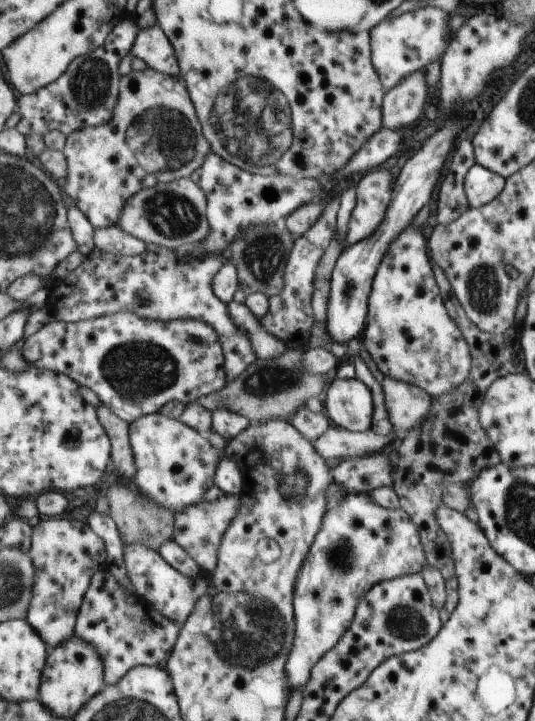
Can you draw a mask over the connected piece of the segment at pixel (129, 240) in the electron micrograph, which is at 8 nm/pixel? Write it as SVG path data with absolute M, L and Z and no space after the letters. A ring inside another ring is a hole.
M116 225L98 229L95 233L95 242L97 250L124 257L144 255L149 250L149 245L144 240L130 235Z

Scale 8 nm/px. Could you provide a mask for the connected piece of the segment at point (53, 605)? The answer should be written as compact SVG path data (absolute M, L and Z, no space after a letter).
M68 517L64 520L59 518L43 518L36 524L36 532L33 537L33 562L37 566L37 583L34 590L33 605L30 606L28 620L40 632L41 636L49 644L50 649L57 649L69 641L77 633L78 620L82 606L85 603L93 579L102 570L102 566L108 559L108 546L105 540L88 526L88 523L74 521Z

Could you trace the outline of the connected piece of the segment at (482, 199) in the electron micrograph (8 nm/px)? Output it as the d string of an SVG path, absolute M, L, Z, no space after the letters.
M475 163L465 175L464 193L469 209L489 204L504 189L506 178Z

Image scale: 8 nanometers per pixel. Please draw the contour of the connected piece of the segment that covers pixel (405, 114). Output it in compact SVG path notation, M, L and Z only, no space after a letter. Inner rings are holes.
M420 70L403 80L395 89L386 92L383 122L385 130L405 129L422 114L428 94L427 81L425 70Z

